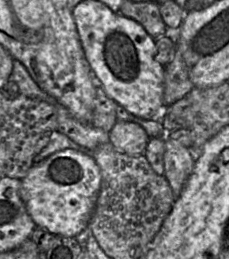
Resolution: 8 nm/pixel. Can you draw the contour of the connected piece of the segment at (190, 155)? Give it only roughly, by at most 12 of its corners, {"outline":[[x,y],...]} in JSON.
{"outline":[[165,137],[164,176],[177,198],[195,152]]}

